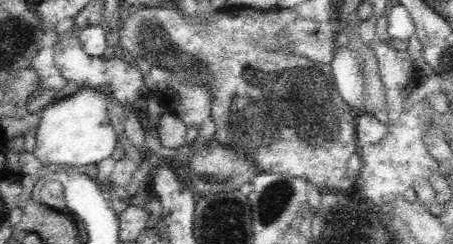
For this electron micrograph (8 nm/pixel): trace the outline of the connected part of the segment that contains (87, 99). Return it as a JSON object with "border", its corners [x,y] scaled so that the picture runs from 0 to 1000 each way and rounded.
{"border":[[[179,365],[166,389],[135,389],[130,406],[97,439],[88,459],[88,496],[77,525],[79,602],[73,619],[77,643],[95,668],[130,668],[130,676],[201,676],[219,668],[245,639],[258,602],[265,557],[252,537],[247,471],[236,455],[236,426],[249,410],[247,389],[227,389],[205,365]]]}

